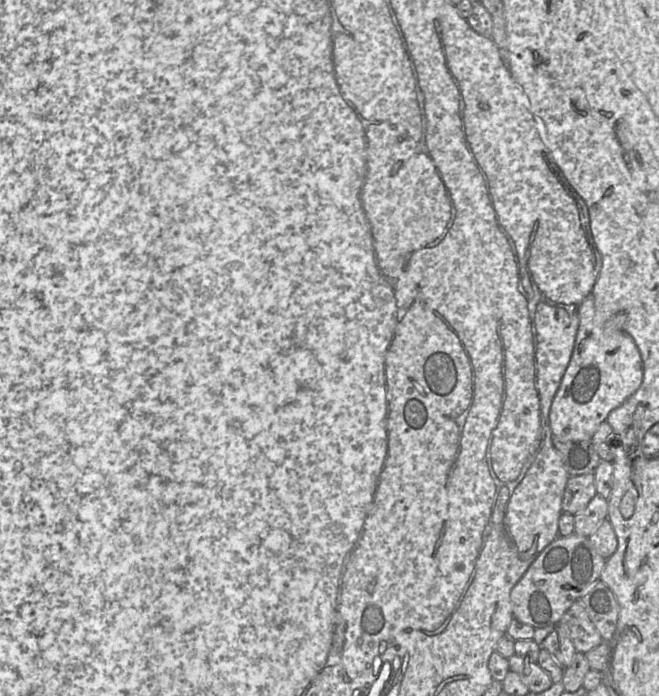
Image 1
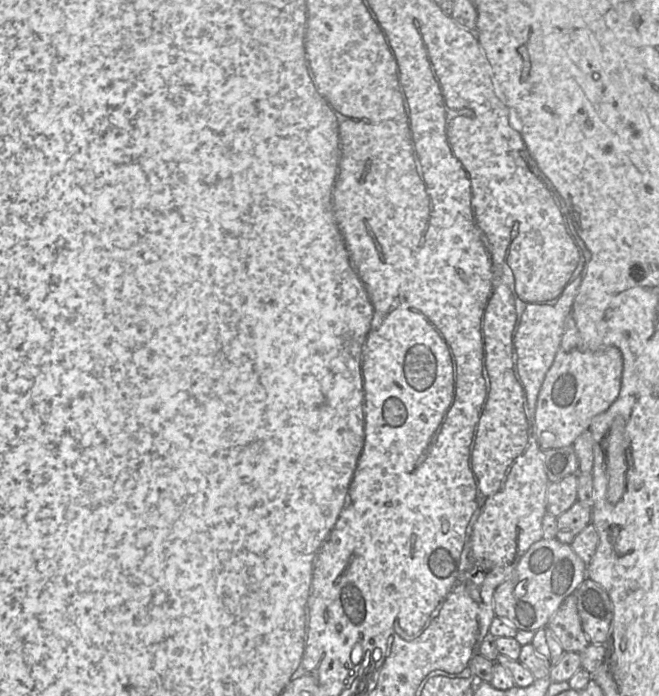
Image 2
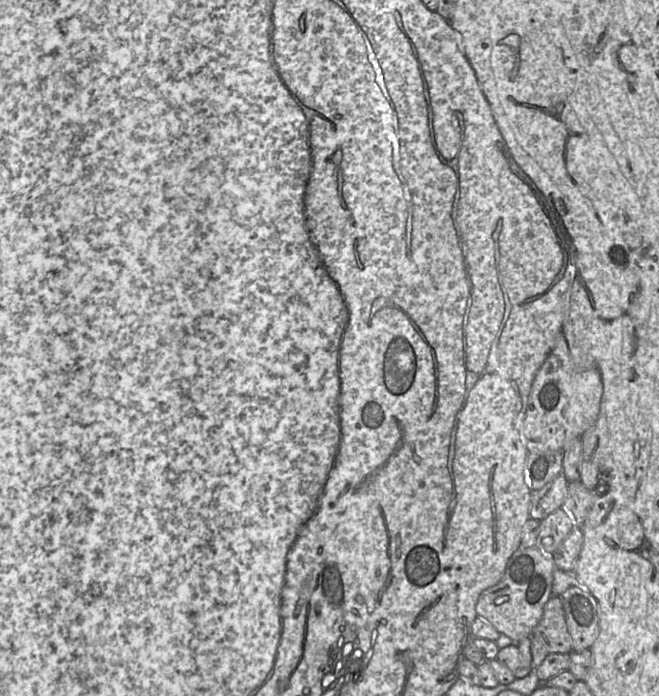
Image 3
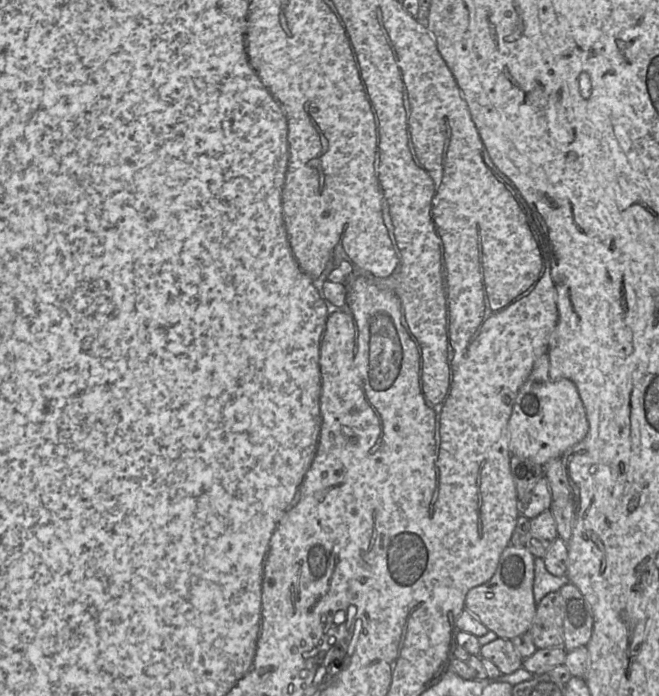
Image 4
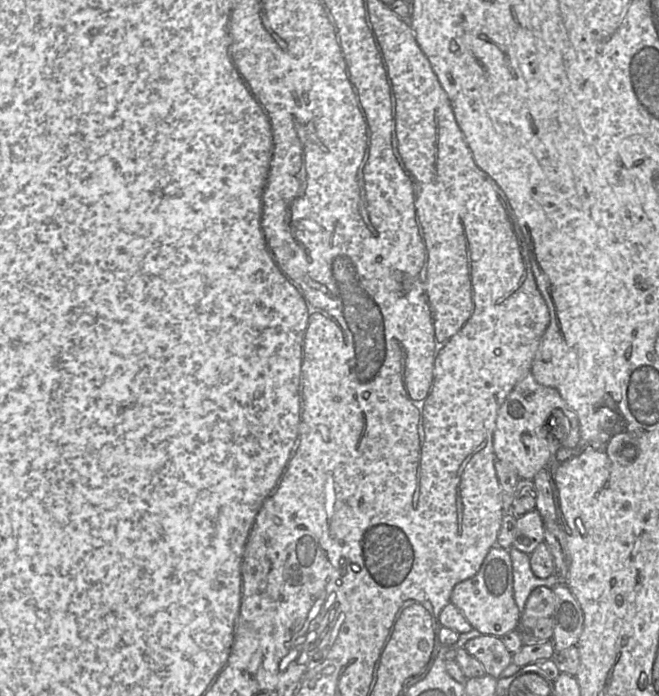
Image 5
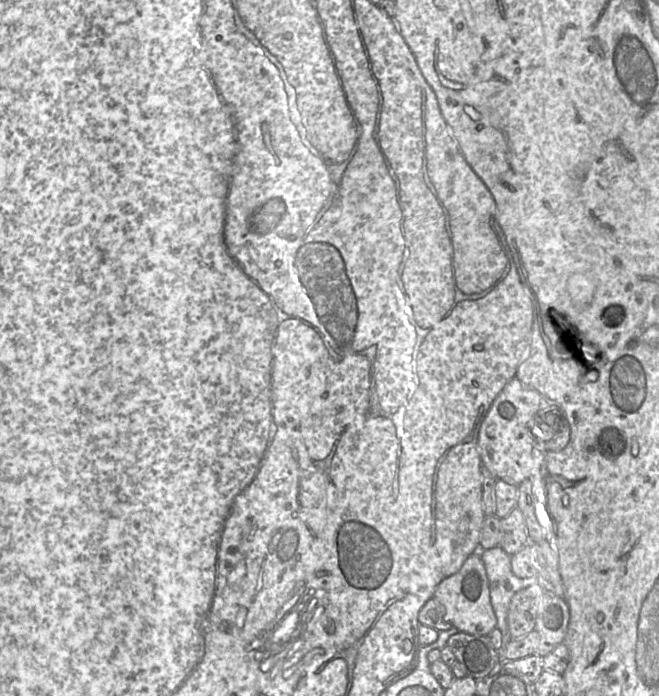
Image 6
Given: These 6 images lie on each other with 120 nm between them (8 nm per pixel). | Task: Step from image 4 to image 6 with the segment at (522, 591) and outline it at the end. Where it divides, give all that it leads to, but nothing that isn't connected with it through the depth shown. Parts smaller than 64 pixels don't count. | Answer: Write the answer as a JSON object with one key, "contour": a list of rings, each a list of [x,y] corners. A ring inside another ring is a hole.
{"contour":[[[479,553],[471,554],[456,573],[443,579],[436,587],[434,596],[445,606],[453,627],[458,631],[488,635],[497,627],[497,618],[490,600],[489,581]]]}

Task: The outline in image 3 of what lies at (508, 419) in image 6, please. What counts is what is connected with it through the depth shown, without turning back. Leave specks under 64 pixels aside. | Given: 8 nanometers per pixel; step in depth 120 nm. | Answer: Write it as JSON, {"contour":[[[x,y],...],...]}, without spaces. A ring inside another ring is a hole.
{"contour":[[[560,332],[554,347],[538,369],[529,394],[522,428],[528,452],[561,451],[569,441],[581,437],[599,415],[602,394],[599,371],[577,369]]]}

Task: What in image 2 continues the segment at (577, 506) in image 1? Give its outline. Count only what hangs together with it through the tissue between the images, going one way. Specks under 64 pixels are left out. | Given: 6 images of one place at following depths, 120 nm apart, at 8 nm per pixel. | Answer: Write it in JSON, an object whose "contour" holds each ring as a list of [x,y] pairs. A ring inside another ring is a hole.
{"contour":[[[572,474],[550,482],[546,493],[546,511],[558,517],[577,502],[578,475]]]}

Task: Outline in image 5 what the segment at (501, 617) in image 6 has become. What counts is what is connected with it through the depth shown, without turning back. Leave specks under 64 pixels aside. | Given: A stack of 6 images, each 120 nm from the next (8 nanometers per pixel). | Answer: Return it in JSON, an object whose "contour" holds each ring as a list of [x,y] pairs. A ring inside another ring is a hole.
{"contour":[[[511,547],[508,549],[513,567],[513,592],[514,600],[520,611],[524,609],[530,593],[537,587],[552,588],[563,582],[559,576],[553,574],[548,578],[538,578],[530,567],[529,554],[520,552]]]}

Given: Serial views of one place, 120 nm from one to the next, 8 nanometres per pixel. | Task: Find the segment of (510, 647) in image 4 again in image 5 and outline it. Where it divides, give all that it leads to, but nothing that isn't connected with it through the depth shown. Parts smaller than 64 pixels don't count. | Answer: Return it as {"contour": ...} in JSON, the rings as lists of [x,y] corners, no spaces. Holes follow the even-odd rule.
{"contour":[[[480,635],[469,639],[462,648],[483,665],[486,675],[496,679],[512,663],[512,654],[500,637]]]}

